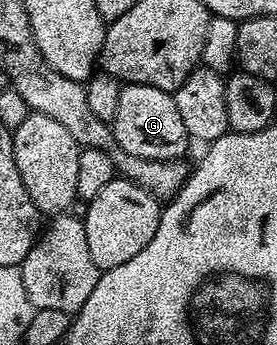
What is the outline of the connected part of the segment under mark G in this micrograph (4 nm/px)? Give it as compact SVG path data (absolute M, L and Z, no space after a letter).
M124 84L119 90L117 111L110 127L115 143L129 151L129 155L141 155L141 159L150 161L177 161L188 156L189 138L175 98L157 87Z

